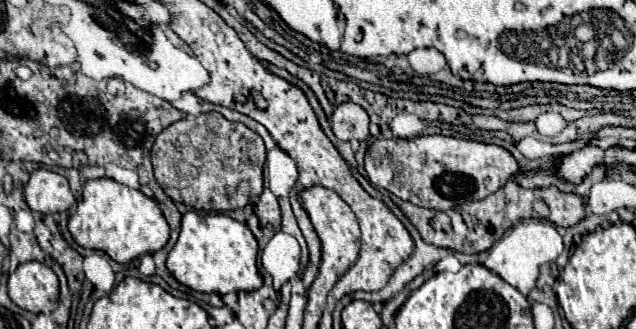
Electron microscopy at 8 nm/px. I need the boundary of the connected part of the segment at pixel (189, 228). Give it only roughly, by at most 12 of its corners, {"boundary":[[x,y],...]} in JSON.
{"boundary":[[222,213],[182,217],[170,273],[202,293],[256,291],[258,241]]}

